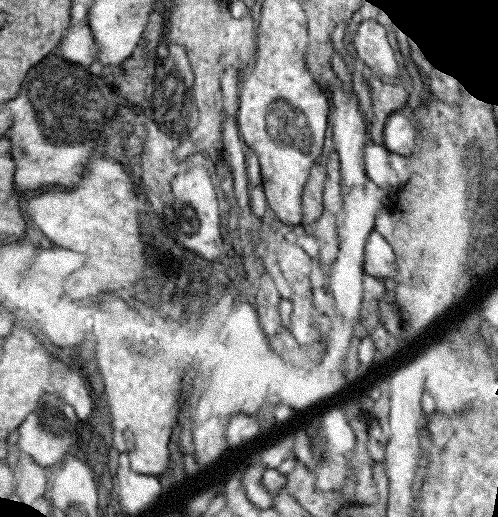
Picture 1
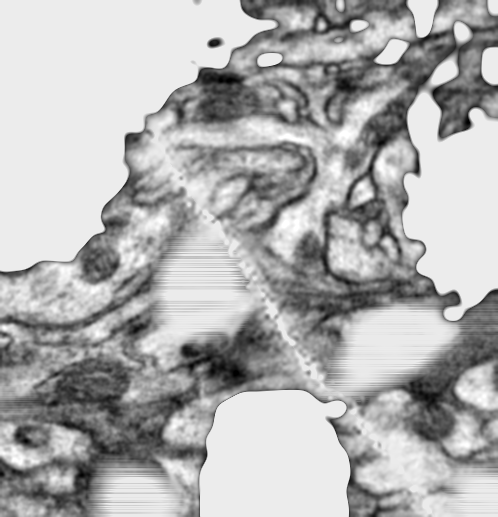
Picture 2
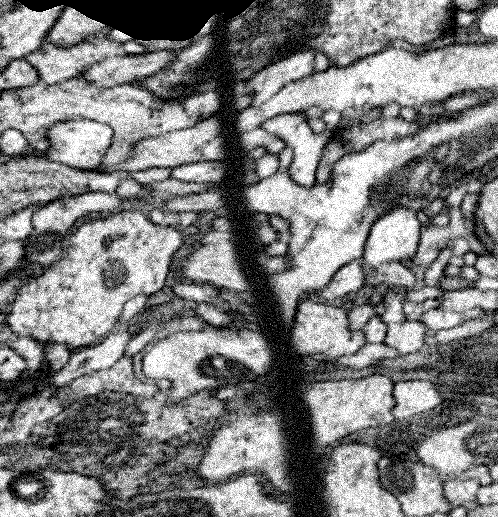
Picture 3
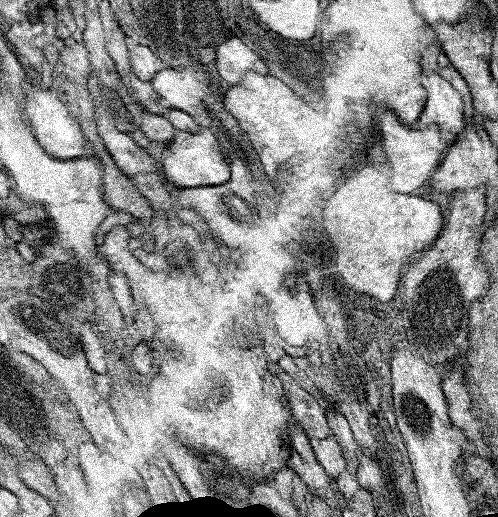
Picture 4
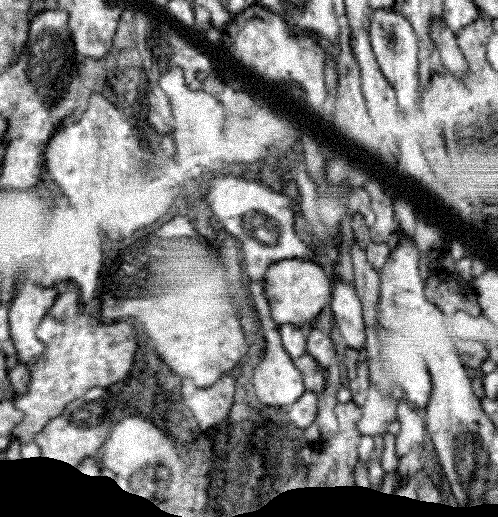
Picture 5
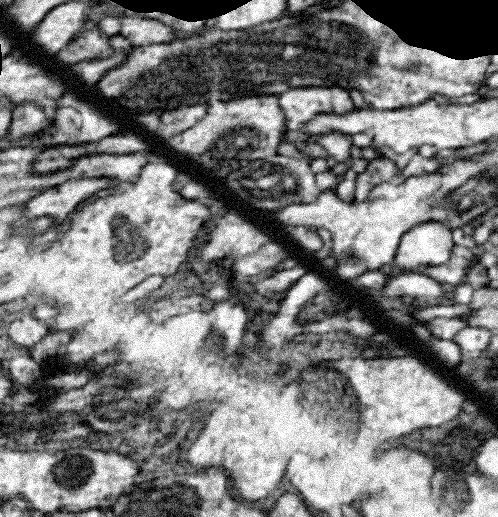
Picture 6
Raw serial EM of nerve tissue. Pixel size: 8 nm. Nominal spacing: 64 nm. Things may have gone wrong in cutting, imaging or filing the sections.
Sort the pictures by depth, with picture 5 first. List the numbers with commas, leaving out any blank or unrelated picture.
5, 4, 6, 3, 2, 1

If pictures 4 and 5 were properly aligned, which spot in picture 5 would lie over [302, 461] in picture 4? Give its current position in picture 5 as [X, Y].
[212, 15]

